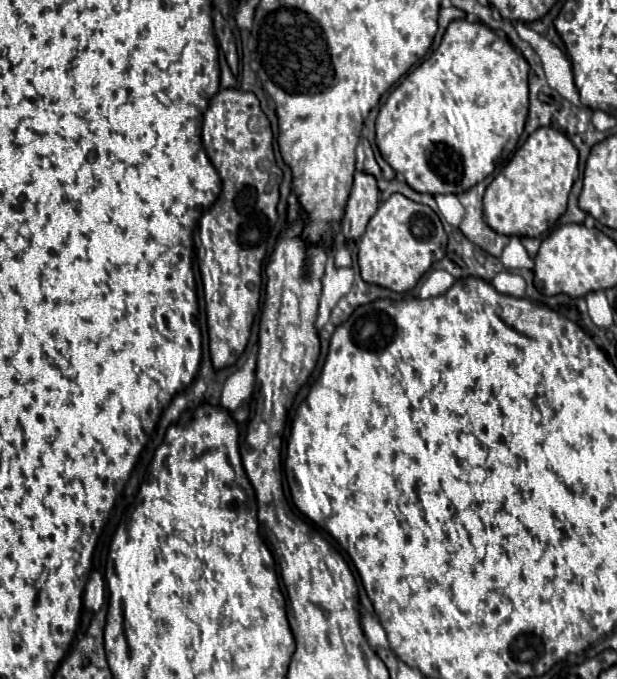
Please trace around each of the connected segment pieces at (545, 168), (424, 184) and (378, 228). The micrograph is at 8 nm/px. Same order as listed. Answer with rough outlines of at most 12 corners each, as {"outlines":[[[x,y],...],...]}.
{"outlines":[[[533,131],[485,191],[501,235],[541,237],[579,177],[575,145]],[[451,21],[377,115],[419,193],[465,193],[515,151],[525,57]],[[393,193],[359,241],[361,277],[399,293],[445,257],[427,205]]]}

